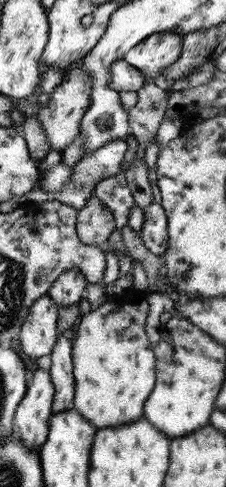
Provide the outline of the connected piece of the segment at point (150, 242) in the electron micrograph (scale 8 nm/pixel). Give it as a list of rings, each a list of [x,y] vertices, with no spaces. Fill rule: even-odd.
[[[152,203],[143,213],[144,223],[140,238],[152,253],[163,257],[170,245],[166,211],[161,205]]]

